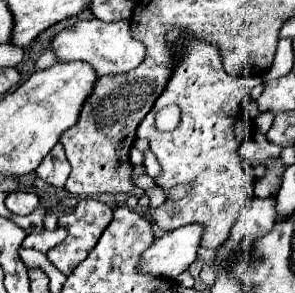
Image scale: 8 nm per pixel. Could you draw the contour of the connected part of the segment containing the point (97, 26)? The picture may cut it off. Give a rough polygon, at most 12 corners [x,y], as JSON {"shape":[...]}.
{"shape":[[79,20],[55,34],[59,62],[97,76],[125,74],[145,58],[129,22]]}

